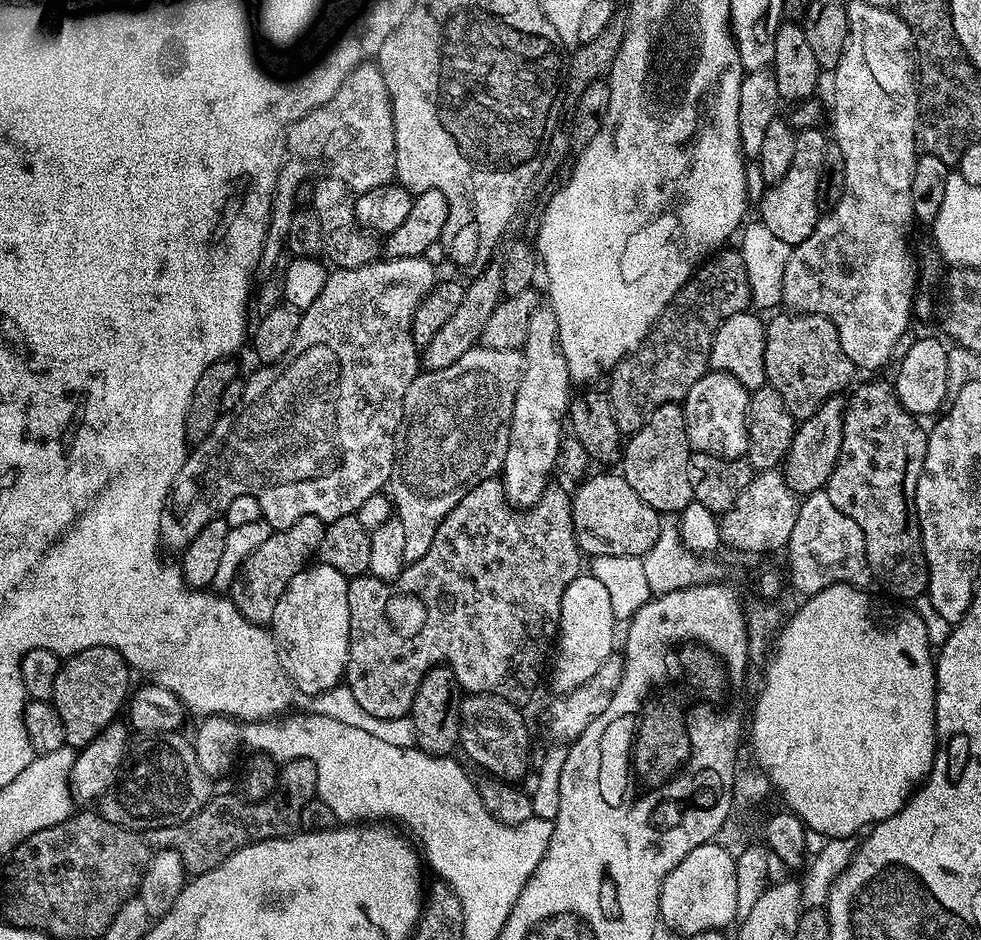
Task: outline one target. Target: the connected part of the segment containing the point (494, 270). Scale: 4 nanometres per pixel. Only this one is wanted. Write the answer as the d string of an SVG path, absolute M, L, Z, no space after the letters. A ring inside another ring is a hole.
M489 262L483 270L467 281L464 293L462 294L462 306L454 310L454 315L434 334L430 346L422 350L422 368L425 372L434 370L446 370L446 366L454 366L466 350L477 347L480 344L480 335L489 320L490 314L494 314L496 307L500 305L505 295L504 279L502 278L503 263Z

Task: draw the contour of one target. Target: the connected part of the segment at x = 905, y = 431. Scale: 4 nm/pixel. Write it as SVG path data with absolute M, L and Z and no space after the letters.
M872 380L869 384L858 384L851 389L852 397L847 397L844 406L840 457L830 474L826 491L830 502L834 502L846 518L854 518L854 522L858 522L858 530L862 530L862 538L866 542L868 568L875 583L880 583L890 595L897 596L900 599L897 601L912 602L908 600L915 596L923 597L928 590L928 567L920 541L920 526L910 511L916 482L911 475L908 477L908 472L919 473L924 463L926 436L916 425L917 417L900 405L891 383Z

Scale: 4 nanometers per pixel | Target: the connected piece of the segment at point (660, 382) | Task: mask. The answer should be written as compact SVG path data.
M720 250L711 258L704 261L693 272L692 277L678 290L678 294L668 303L666 310L654 322L654 326L646 334L646 338L629 356L624 356L612 369L607 377L606 391L608 400L612 403L614 422L621 434L637 432L644 425L647 413L653 412L663 404L675 404L683 401L684 396L709 371L708 355L712 349L712 335L734 314L745 311L752 299L752 291L748 286L748 275L744 266L744 259L739 251Z

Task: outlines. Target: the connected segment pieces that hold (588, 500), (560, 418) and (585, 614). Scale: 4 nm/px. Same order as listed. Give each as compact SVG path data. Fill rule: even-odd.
M600 470L597 476L589 475L575 485L576 492L572 497L572 521L574 522L574 538L578 542L581 553L585 557L594 556L638 556L650 551L661 539L660 520L661 513L654 511L649 504L642 502L638 494L624 480L623 475L612 473L612 470Z
M537 303L536 307L532 309L530 318L526 322L526 342L522 349L522 355L524 357L524 369L520 375L520 381L518 382L518 390L514 394L514 414L510 418L510 442L506 446L506 458L504 459L504 467L502 469L502 483L504 485L504 496L508 499L508 503L517 510L527 510L533 508L535 504L540 503L540 495L544 493L544 489L549 487L550 480L548 475L553 474L554 469L557 467L557 460L560 454L560 445L566 436L566 417L568 414L568 401L570 399L570 391L568 387L574 384L570 370L566 366L566 358L560 353L560 343L558 342L558 322L556 321L556 315L554 310L547 303Z
M591 574L576 576L566 586L560 603L560 626L554 644L552 664L552 688L556 694L573 692L582 682L590 682L598 674L598 666L613 655L612 643L616 640L618 621L610 606L610 593L606 586ZM556 656L556 661L555 660Z

